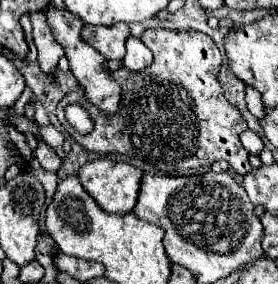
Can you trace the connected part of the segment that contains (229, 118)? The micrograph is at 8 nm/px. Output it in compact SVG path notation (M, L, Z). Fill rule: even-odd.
M148 30L142 40L154 54L152 66L146 68L146 72L130 72L128 68L114 72L114 80L122 84L122 108L114 116L102 116L94 104L86 104L82 88L78 86L62 98L56 110L66 132L90 152L134 156L170 176L178 176L190 168L212 166L216 160L226 160L236 174L248 174L248 152L238 138L248 126L242 114L224 98L224 90L218 82L222 56L212 38L194 30ZM70 104L78 104L88 110L94 122L94 130L90 134L80 134L68 124L64 108Z

